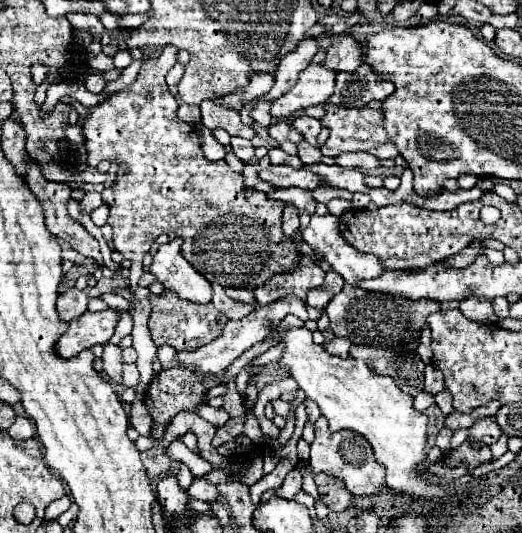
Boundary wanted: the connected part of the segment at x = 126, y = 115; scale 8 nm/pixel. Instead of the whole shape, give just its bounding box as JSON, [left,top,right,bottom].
[83,45,301,393]

